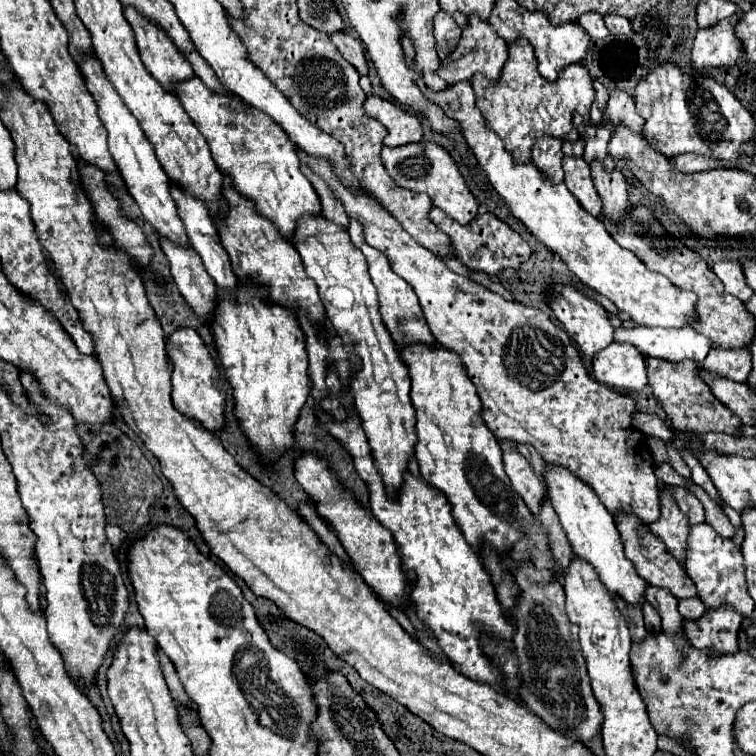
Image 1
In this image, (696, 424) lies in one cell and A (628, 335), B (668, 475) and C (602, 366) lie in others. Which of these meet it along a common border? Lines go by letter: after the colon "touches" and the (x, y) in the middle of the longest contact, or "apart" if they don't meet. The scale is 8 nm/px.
A: touches (671, 360)
B: apart
C: touches (646, 370)

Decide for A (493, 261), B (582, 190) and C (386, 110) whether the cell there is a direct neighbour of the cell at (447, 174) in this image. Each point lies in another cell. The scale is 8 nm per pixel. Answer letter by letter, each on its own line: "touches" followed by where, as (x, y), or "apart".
A: touches (452, 218)
B: apart
C: touches (403, 144)

